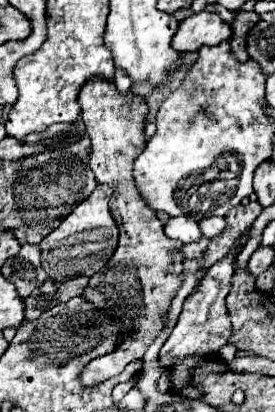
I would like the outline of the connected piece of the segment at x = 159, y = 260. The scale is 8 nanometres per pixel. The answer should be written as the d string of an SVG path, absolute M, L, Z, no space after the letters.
M94 78L94 82L86 82L86 86L82 86L78 94L78 104L82 108L86 134L92 140L88 164L96 176L96 182L106 182L114 190L110 212L120 230L118 248L114 250L106 266L90 278L82 298L108 316L124 316L124 320L142 320L142 326L126 332L122 336L122 342L112 352L86 364L80 374L80 380L82 386L92 388L118 376L130 360L140 360L142 348L150 346L164 330L170 302L180 288L180 280L184 280L184 244L166 238L162 222L156 218L156 212L150 210L146 202L142 202L142 196L138 194L132 180L134 160L146 146L146 102L138 96L132 96L130 92L122 96L116 86L110 86L110 82Z

